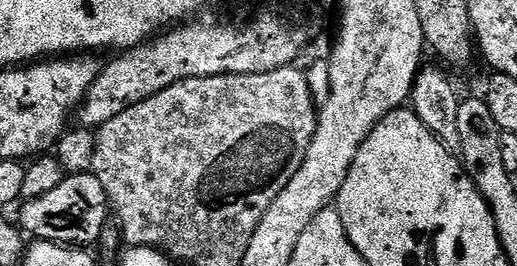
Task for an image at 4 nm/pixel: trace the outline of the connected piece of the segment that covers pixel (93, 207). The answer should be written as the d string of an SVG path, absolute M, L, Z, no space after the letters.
M94 173L68 174L55 189L44 196L22 204L23 212L17 219L18 226L28 236L55 244L87 245L103 235L103 226L109 219L109 200L101 181Z

